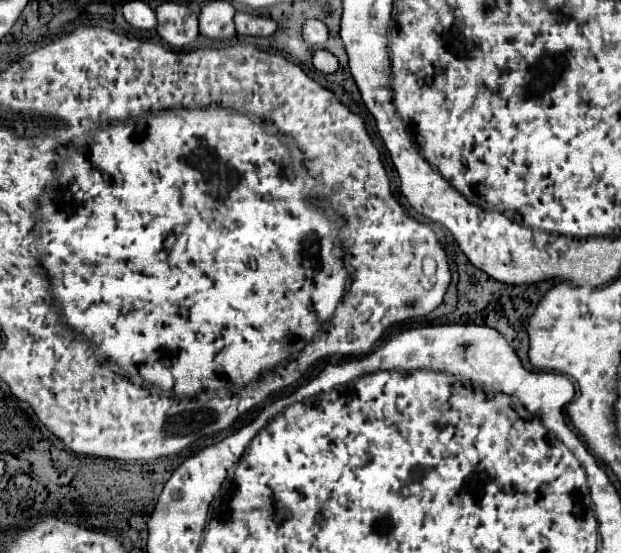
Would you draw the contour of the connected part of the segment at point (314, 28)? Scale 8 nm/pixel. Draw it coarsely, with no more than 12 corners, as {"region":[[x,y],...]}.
{"region":[[319,19],[303,23],[303,39],[309,45],[327,41],[327,27]]}

